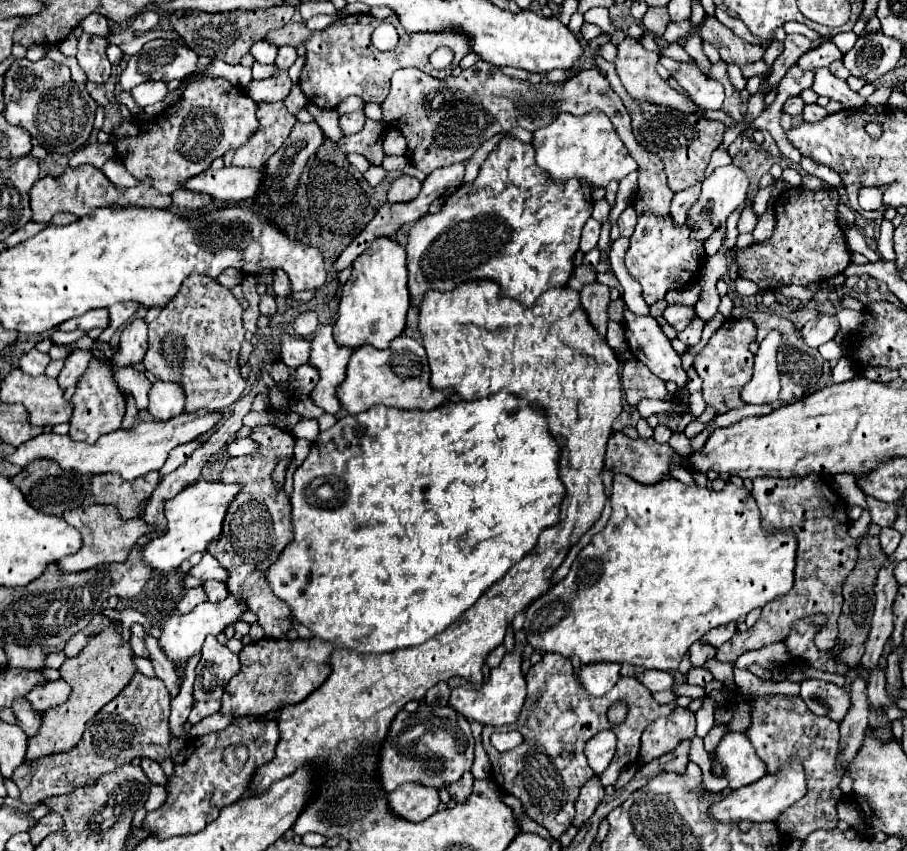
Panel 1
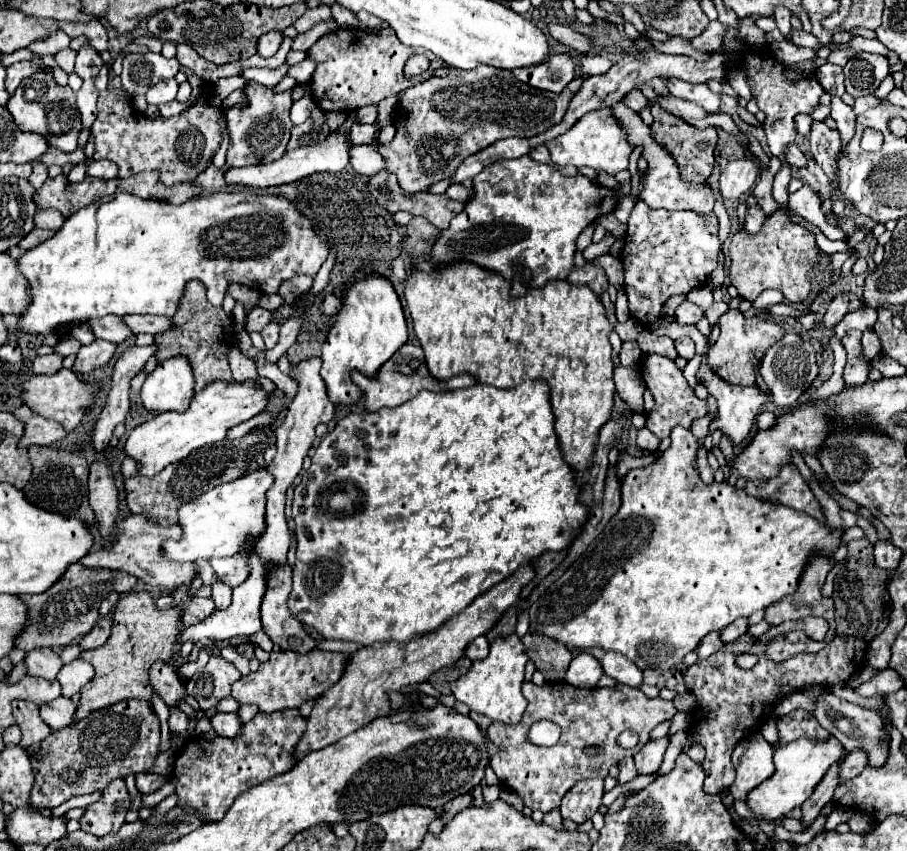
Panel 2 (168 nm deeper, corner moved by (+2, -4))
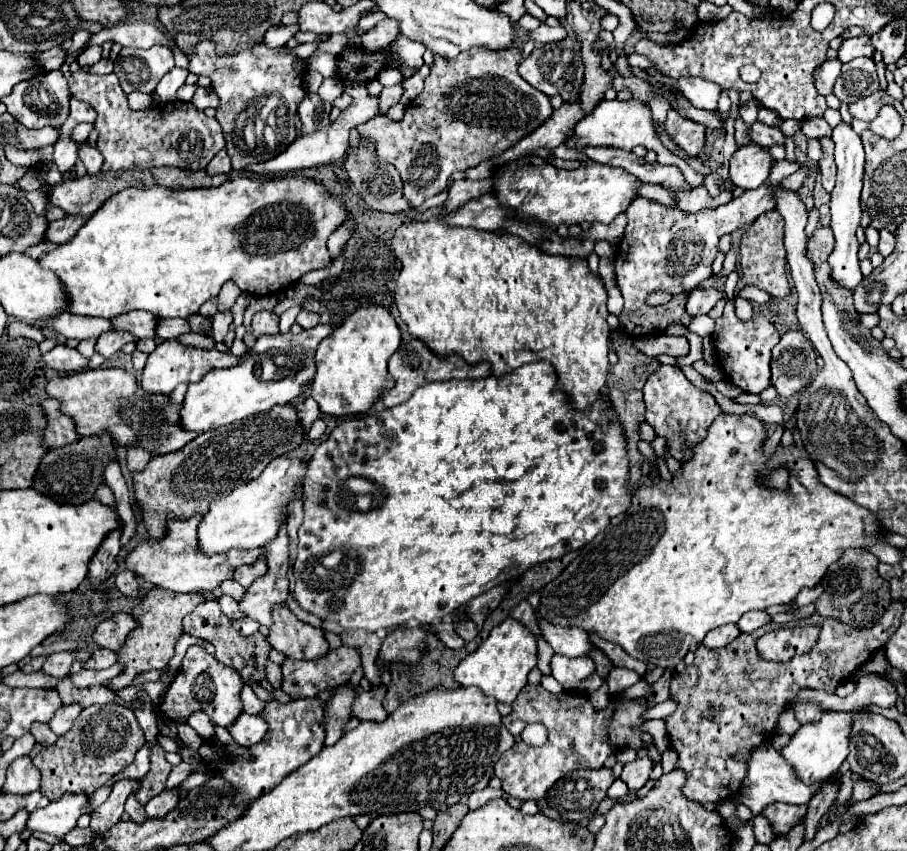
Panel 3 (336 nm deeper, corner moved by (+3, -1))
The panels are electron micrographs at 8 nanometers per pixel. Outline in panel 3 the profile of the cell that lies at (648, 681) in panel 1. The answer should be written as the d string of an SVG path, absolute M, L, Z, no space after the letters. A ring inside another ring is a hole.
M540 620L540 628L556 654L576 658L576 656L588 656L594 650L594 644L590 642L590 636L584 634L584 630L552 626L550 622L544 620Z

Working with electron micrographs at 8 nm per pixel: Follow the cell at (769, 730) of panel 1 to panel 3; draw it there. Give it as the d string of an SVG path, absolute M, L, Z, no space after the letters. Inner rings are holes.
M798 702L794 706L794 714L796 714L796 720L800 724L810 724L810 722L818 722L820 716L822 716L822 710L818 704L814 702Z

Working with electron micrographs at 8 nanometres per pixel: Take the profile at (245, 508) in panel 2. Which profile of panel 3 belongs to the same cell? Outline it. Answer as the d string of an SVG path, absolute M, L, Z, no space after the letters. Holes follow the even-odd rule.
M274 458L264 472L240 486L236 486L228 496L220 496L210 504L208 514L198 526L198 552L202 554L222 554L230 550L252 550L268 544L280 528L280 522L288 518L288 504L294 498L294 486L302 482L306 466L300 458Z

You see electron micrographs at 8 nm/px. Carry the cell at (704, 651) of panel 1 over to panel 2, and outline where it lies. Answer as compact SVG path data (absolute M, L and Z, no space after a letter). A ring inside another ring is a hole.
M709 633L709 635L705 635L705 639L701 641L701 645L697 647L697 655L699 655L699 659L705 659L705 657L717 653L721 647L723 647L721 633Z

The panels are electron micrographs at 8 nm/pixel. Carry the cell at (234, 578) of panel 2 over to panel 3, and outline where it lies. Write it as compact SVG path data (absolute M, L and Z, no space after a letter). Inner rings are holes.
M258 558L254 564L234 568L234 574L232 574L232 576L234 576L234 580L236 580L238 584L242 584L244 588L248 588L248 586L254 582L254 578L258 578L260 574L264 574L264 570L266 570L264 558Z

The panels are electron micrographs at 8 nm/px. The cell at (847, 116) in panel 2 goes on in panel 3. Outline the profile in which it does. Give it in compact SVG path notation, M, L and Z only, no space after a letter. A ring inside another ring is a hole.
M840 122L834 132L832 140L836 144L834 150L834 160L838 166L838 180L836 188L832 190L832 232L834 232L834 250L828 256L828 266L830 266L830 280L834 286L854 290L862 282L862 272L860 272L860 262L858 262L858 240L856 240L856 228L860 226L862 218L862 208L860 208L860 190L862 190L862 174L864 174L864 148L860 136L852 130L850 124Z

